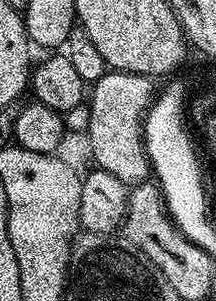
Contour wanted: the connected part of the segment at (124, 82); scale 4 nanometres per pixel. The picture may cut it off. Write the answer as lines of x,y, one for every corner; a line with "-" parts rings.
106,70
87,95
89,104
89,147
100,170
119,177
126,185
148,180
151,168
145,149
145,116
155,98
154,80
147,75

